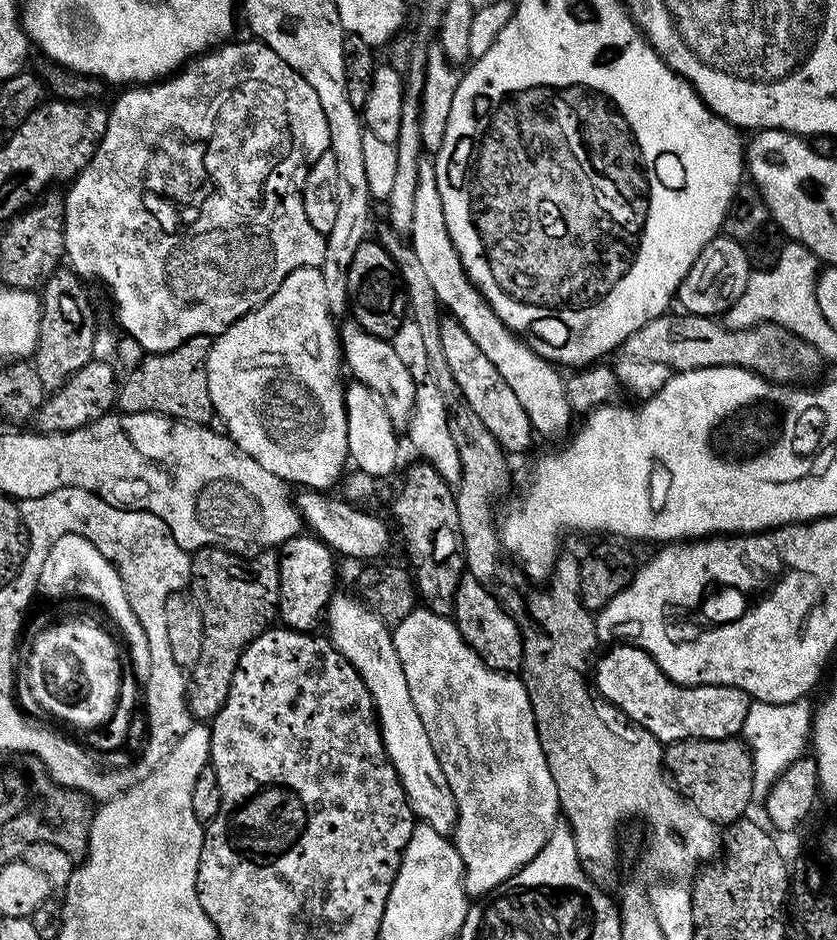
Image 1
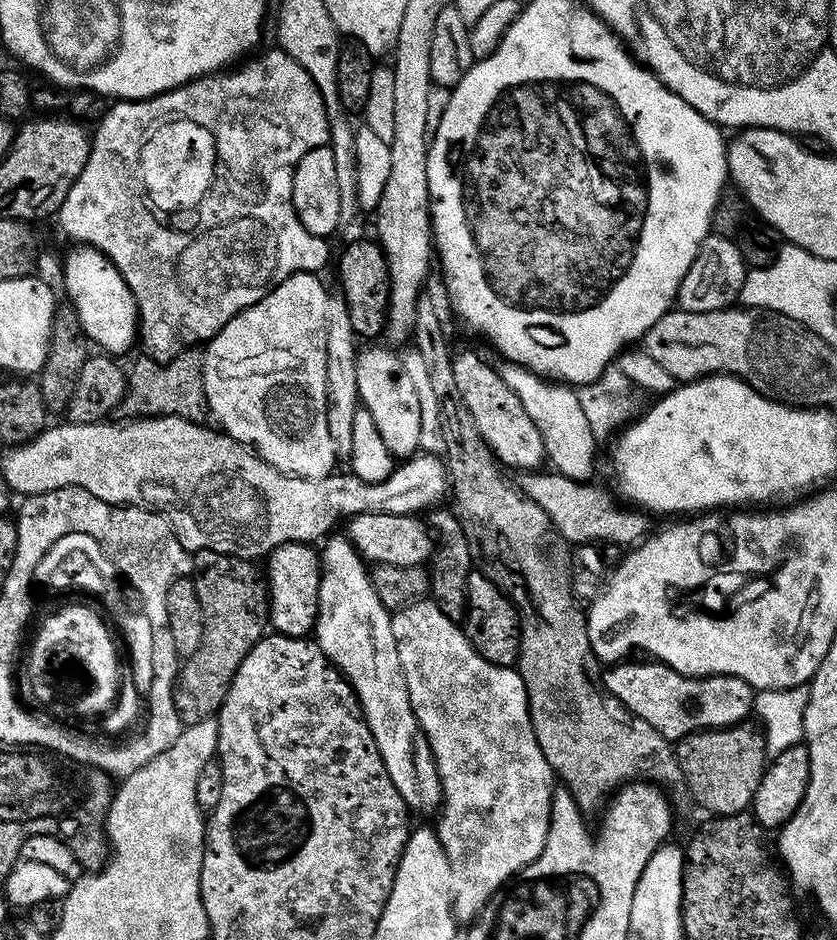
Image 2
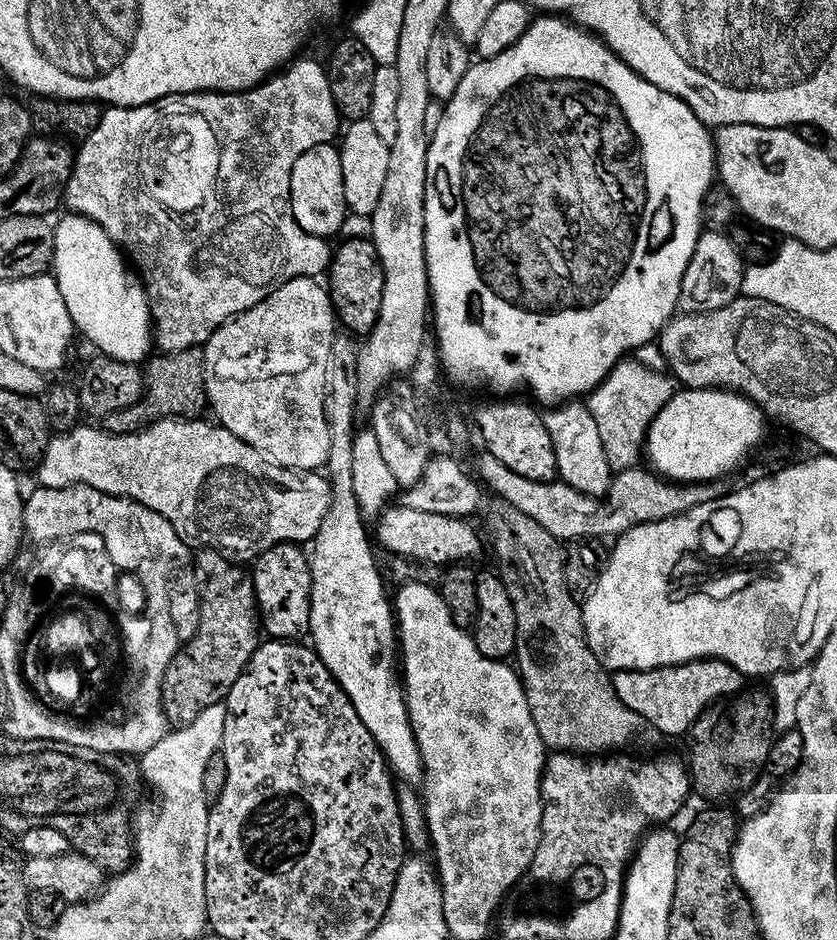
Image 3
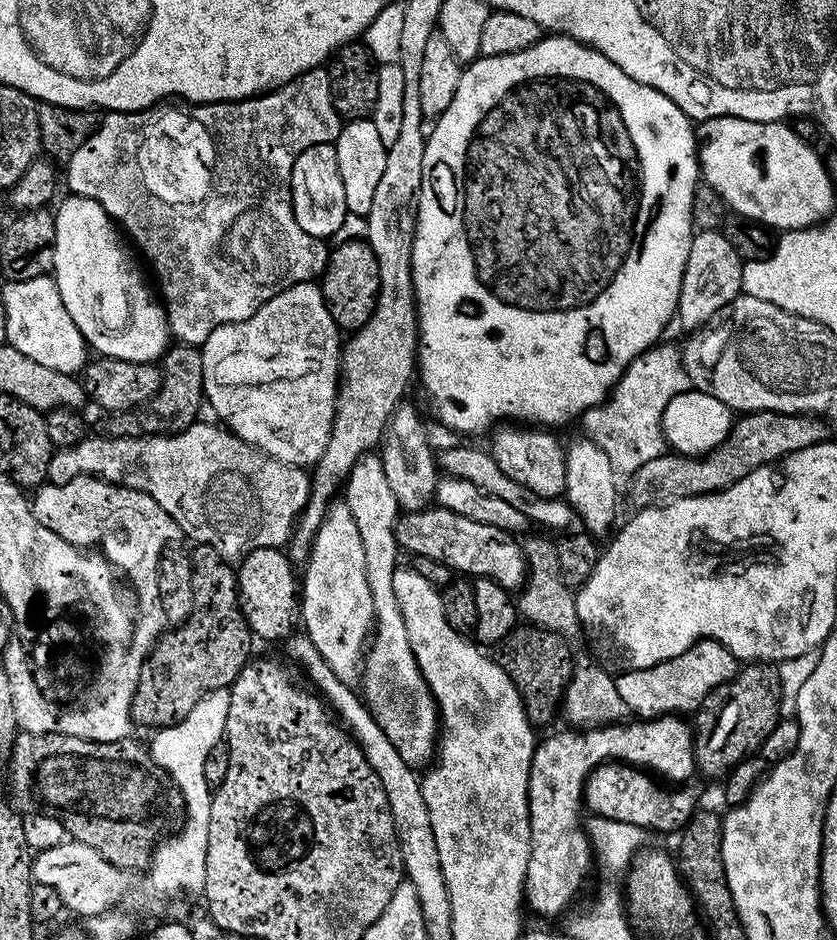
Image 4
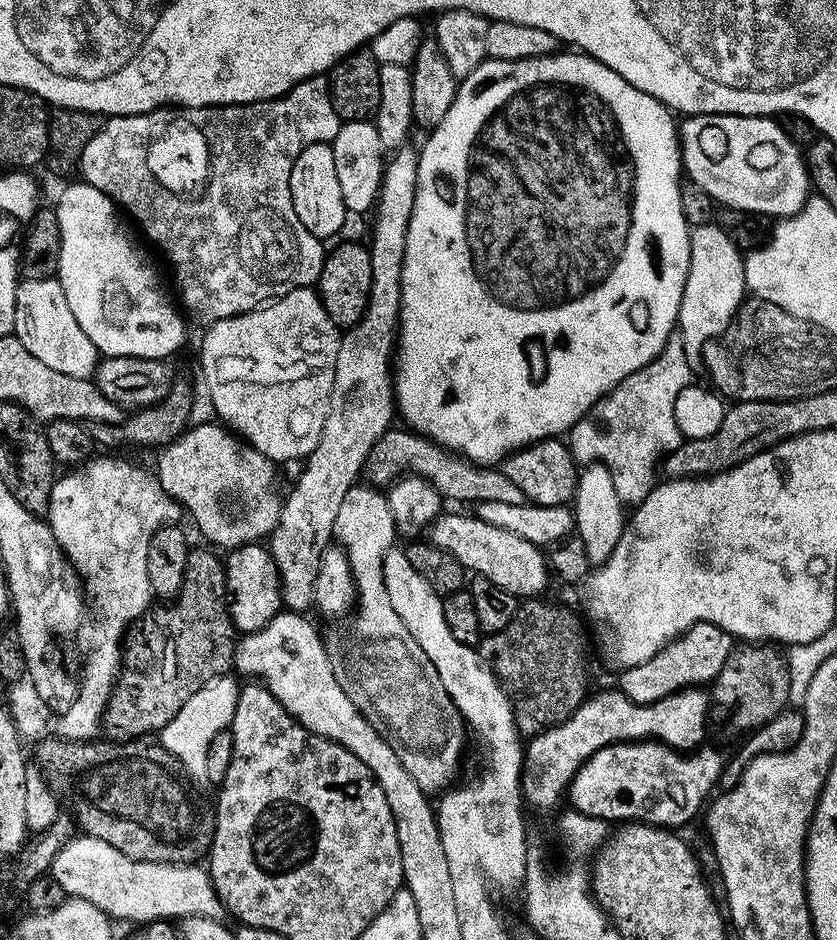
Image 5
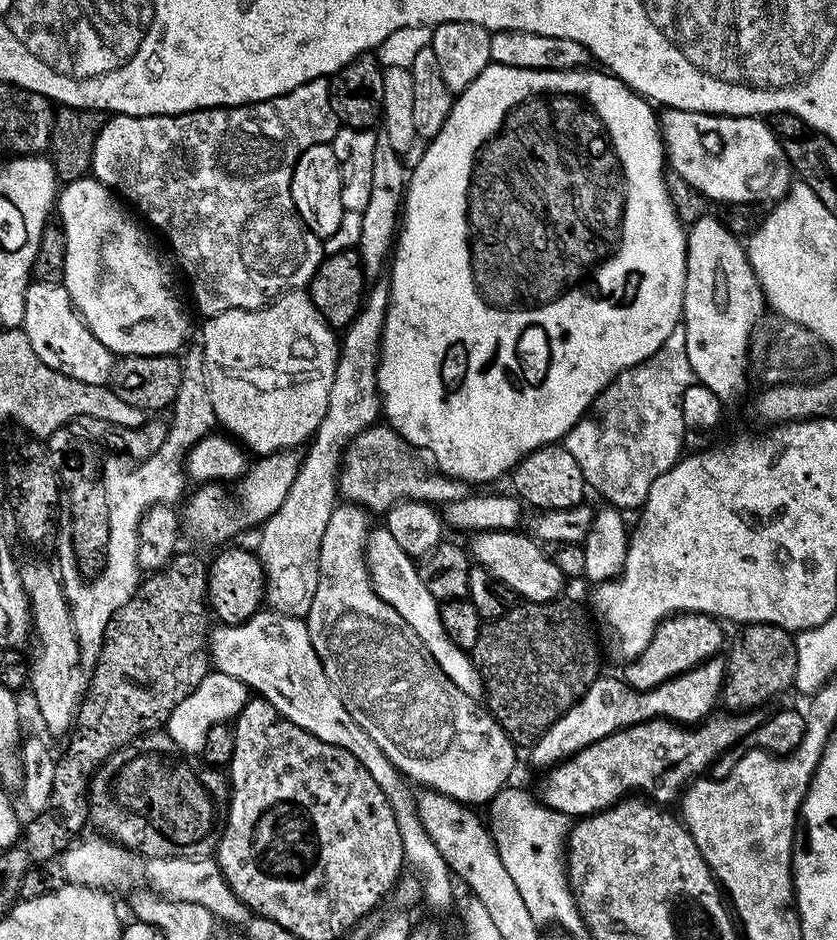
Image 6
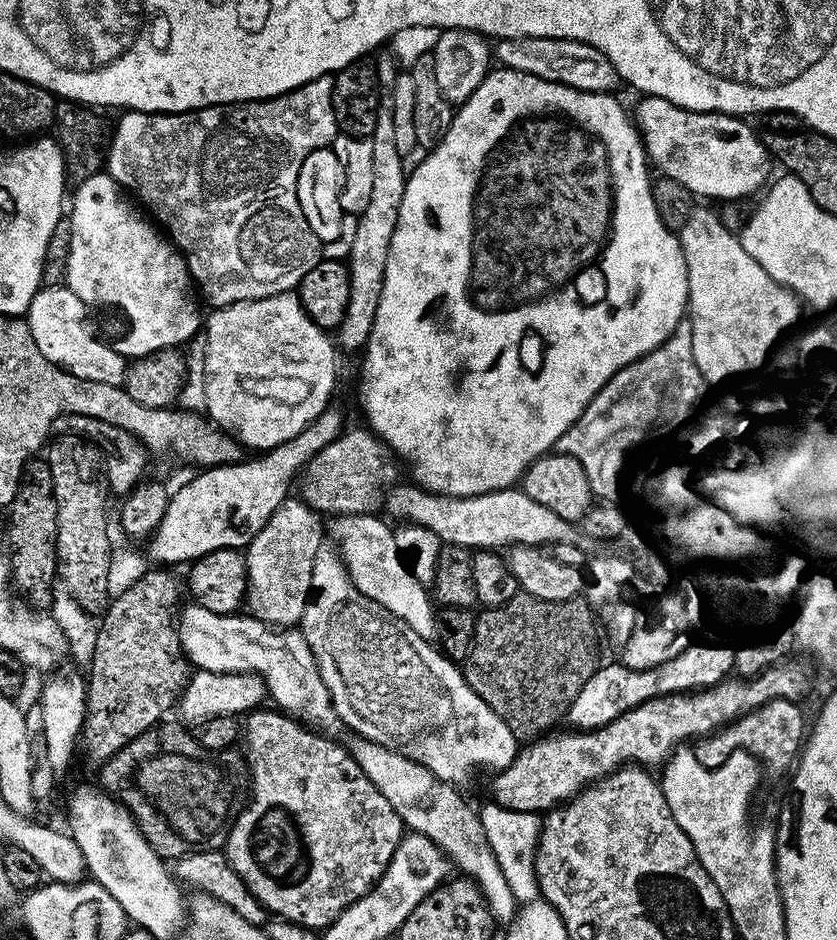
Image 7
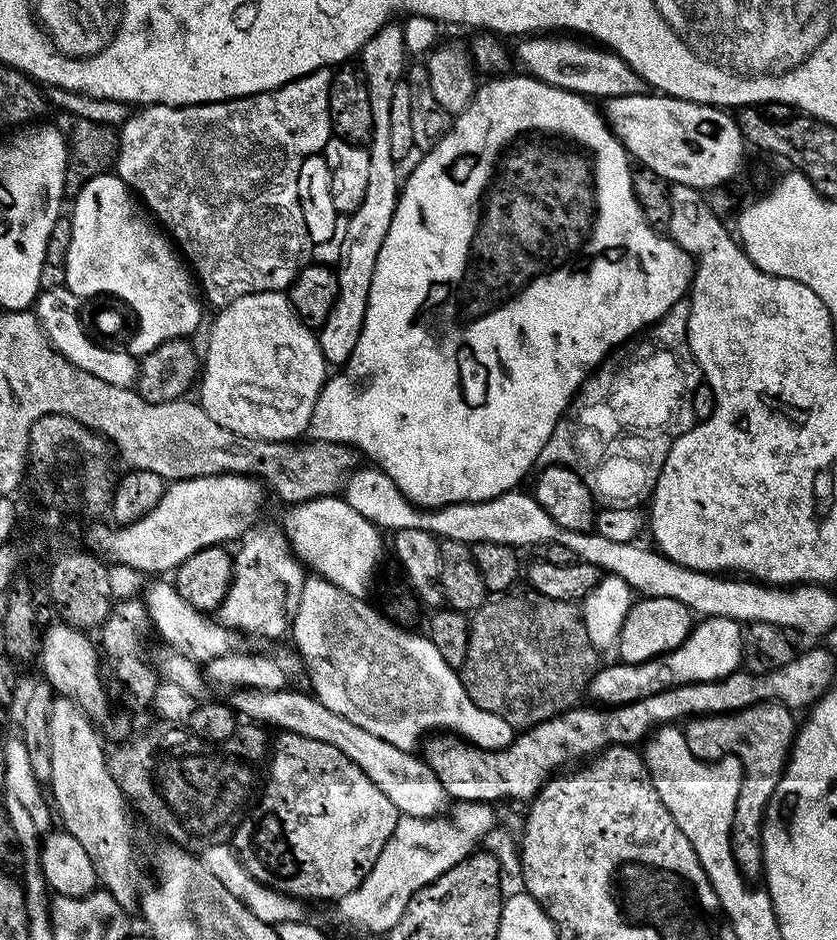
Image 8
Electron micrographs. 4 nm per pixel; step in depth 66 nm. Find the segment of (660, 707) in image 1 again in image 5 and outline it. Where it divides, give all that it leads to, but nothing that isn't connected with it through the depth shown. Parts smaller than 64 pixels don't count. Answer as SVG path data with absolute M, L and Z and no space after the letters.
M698 622L671 640L654 658L633 668L625 668L619 673L619 691L626 694L636 704L653 704L683 688L700 688L711 685L722 666L734 651L734 638L726 630L713 624Z

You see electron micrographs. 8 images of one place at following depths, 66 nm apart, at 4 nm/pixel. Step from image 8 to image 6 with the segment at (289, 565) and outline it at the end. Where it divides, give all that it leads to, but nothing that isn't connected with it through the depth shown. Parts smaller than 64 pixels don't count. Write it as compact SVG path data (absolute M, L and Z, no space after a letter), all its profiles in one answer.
M373 283L367 289L359 314L347 328L343 329L342 339L339 341L336 354L334 382L330 386L330 402L326 406L326 414L322 418L315 436L307 445L306 451L308 453L306 451L303 453L298 474L286 494L286 502L282 502L282 506L278 506L275 514L269 520L263 521L262 527L259 529L261 532L258 555L260 565L264 568L264 599L271 611L280 612L283 616L307 618L310 614L310 605L314 603L314 594L318 590L318 582L320 581L322 534L326 534L330 514L338 500L338 481L346 449L355 436L362 434L381 419L382 401L376 375L380 369L380 339L386 322L387 309L387 283Z

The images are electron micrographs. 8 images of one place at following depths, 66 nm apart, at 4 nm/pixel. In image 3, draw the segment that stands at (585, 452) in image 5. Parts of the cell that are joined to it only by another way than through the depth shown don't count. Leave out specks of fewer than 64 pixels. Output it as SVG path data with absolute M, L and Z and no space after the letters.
M625 358L612 367L610 374L604 381L587 393L586 403L590 410L590 418L594 418L594 423L598 426L598 435L602 438L602 446L606 450L608 465L614 470L633 467L636 460L641 459L642 453L646 448L648 438L648 427L654 422L654 418L670 402L670 398L675 396L678 391L678 384L667 371L659 372L656 368L647 368L636 358Z

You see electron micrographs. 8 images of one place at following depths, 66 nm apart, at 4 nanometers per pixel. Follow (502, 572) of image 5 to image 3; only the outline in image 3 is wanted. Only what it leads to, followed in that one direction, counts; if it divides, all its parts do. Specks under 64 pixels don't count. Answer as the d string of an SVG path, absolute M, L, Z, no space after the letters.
M404 503L389 506L375 521L374 540L388 552L417 560L423 566L447 566L475 561L480 552L480 536L471 528L467 519L446 514L426 514L426 510L410 510Z

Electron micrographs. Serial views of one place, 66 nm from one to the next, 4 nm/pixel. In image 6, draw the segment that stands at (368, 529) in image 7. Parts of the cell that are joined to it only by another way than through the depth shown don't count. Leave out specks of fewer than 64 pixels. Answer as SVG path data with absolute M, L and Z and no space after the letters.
M380 526L377 532L375 529L369 535L366 541L366 559L372 588L387 604L394 606L394 610L398 610L402 618L406 618L406 622L412 627L414 634L418 634L418 638L424 643L426 650L442 670L442 674L446 674L446 678L450 678L450 682L454 682L454 686L458 686L458 690L462 690L467 696L479 697L483 693L484 684L480 680L480 672L476 669L475 662L469 653L454 646L446 630L442 630L437 597L432 596L430 590L426 590L426 582L422 582L417 561L408 556L406 550L398 546L398 542L394 542L387 527Z

